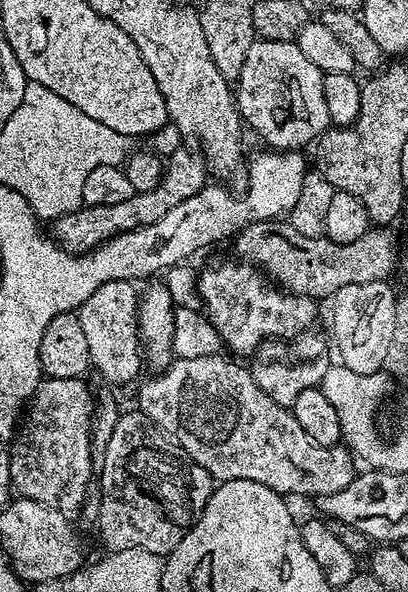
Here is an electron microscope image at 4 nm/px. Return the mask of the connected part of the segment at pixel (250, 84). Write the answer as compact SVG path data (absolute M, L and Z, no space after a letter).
M257 38L246 53L246 65L240 78L235 80L234 94L240 118L265 139L272 149L300 151L316 140L330 126L330 112L326 109L326 96L322 93L324 72L306 58L293 41L270 41Z

